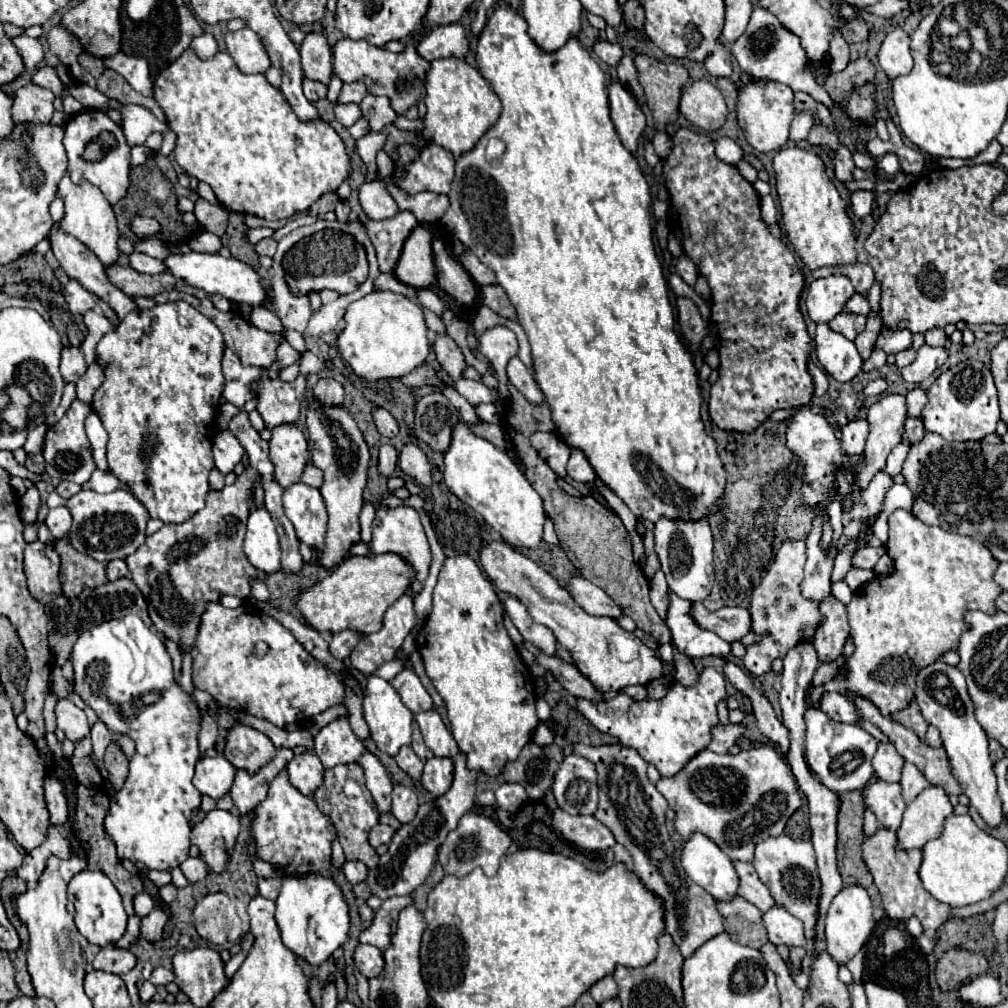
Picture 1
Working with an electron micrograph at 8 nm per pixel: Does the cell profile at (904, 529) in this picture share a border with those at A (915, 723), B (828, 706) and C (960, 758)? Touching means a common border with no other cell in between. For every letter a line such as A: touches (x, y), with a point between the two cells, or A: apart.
A: touches (902, 709)
B: touches (830, 691)
C: touches (917, 676)

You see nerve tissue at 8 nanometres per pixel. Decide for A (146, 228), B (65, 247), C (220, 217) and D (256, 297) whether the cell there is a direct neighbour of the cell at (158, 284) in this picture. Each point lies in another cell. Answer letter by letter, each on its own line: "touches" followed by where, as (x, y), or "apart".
A: apart
B: touches (116, 285)
C: apart
D: touches (178, 278)

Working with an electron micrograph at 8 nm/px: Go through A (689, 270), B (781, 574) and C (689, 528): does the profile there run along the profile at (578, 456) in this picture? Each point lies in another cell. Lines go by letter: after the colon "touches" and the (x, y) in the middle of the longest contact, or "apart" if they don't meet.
A: apart
B: apart
C: apart

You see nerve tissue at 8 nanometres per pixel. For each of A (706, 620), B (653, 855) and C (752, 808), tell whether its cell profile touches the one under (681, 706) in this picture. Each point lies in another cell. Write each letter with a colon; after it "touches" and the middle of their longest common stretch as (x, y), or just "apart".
A: apart
B: touches (636, 750)
C: touches (685, 764)

